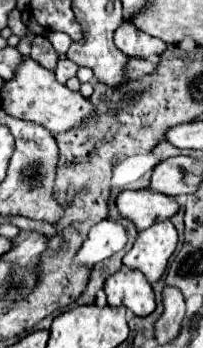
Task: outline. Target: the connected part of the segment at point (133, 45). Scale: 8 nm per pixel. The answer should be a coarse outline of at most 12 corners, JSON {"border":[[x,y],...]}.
{"border":[[126,21],[114,43],[128,57],[160,55],[166,43]]}

